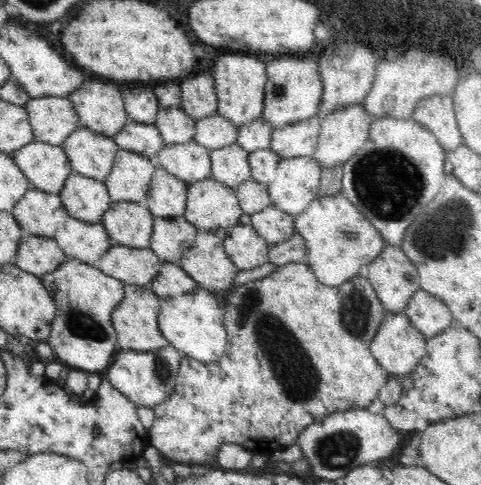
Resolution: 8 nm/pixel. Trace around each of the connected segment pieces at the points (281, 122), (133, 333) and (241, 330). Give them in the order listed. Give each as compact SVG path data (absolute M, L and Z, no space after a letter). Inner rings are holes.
M306 54L284 55L266 60L267 82L262 117L274 129L319 115L323 84L316 59L317 54Z
M124 283L123 286L124 298L111 314L111 321L117 334L118 349L150 352L150 350L168 346L169 342L164 338L158 326L158 313L162 300L149 286L140 287L128 283Z
M290 262L277 267L267 278L256 280L248 284L233 288L226 296L224 303L224 326L226 328L226 348L224 354L218 360L203 363L199 360L183 356L180 360L178 374L176 374L174 390L168 400L154 406L154 423L148 430L151 444L155 446L164 458L169 458L174 463L208 465L215 460L218 449L222 444L237 444L246 447L251 452L266 452L275 449L292 448L297 444L297 438L304 428L310 424L316 424L335 412L344 412L350 409L366 409L378 396L380 388L388 382L390 374L370 352L370 341L374 338L376 330L386 310L380 302L376 291L371 286L364 274L360 274L338 287L328 287L321 284L313 273L308 263Z

